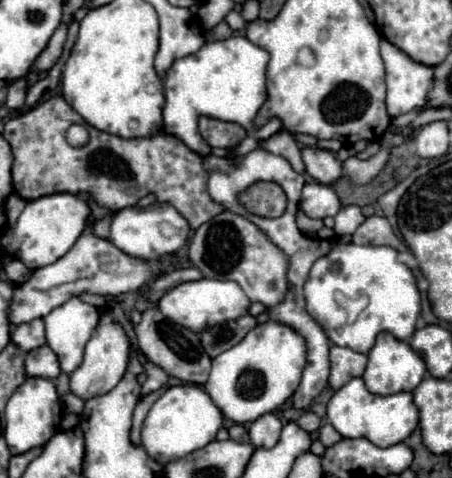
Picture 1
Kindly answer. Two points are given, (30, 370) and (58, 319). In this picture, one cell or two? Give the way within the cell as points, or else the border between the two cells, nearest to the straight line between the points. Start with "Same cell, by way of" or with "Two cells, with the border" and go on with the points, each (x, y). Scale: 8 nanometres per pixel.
Two cells, with the border (46, 343), (47, 346), (49, 346), (49, 348), (51, 348), (51, 350), (53, 350), (53, 352), (55, 352), (55, 354), (57, 355), (62, 373)

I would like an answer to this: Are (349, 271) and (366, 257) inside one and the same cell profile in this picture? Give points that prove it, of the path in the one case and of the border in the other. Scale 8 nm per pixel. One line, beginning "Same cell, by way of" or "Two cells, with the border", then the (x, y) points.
Same cell, by way of (354, 260)

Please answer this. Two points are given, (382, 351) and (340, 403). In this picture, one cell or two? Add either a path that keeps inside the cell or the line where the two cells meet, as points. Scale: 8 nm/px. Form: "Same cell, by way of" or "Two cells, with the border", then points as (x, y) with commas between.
Two cells, with the border (363, 377), (369, 392), (376, 395), (390, 396), (399, 392), (412, 393)

